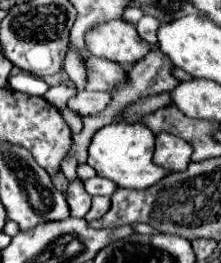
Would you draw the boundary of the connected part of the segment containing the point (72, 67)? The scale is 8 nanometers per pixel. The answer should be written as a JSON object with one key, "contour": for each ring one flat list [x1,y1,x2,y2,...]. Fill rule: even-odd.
{"contour":[[71,49,67,52,63,68,75,83,77,91,83,91,86,86,86,70,76,50]]}

